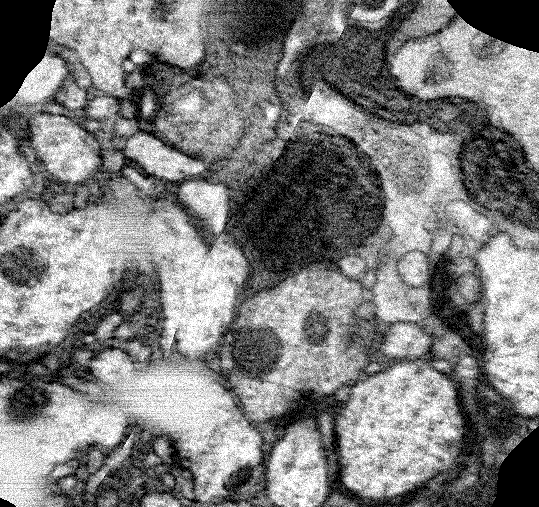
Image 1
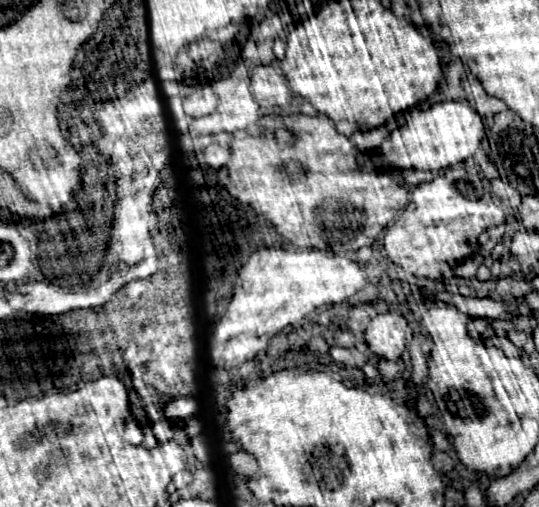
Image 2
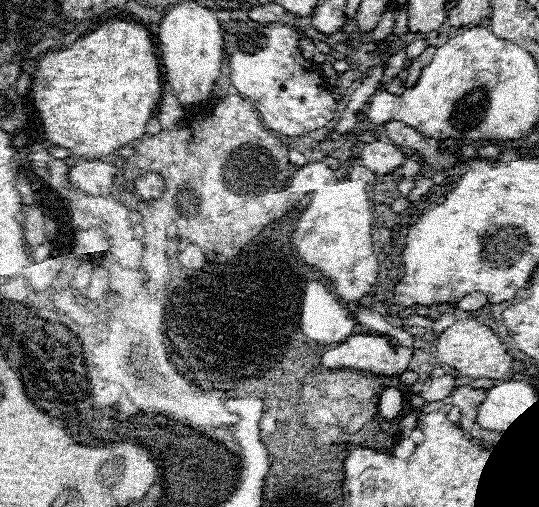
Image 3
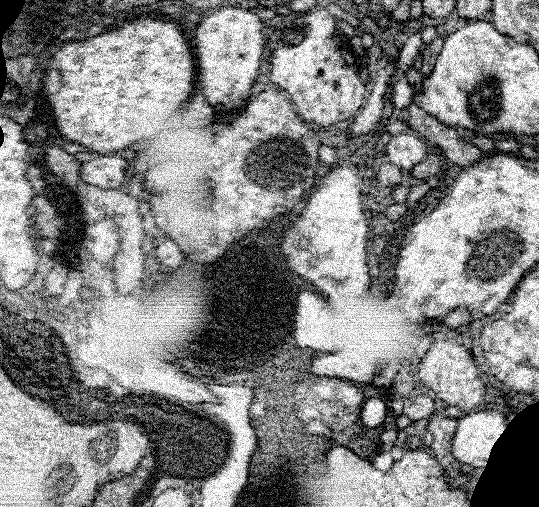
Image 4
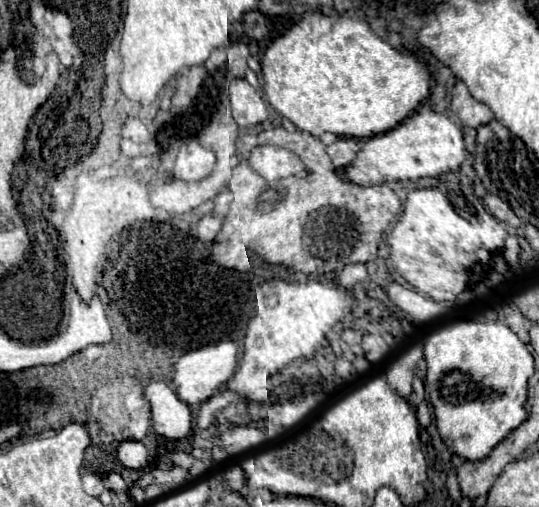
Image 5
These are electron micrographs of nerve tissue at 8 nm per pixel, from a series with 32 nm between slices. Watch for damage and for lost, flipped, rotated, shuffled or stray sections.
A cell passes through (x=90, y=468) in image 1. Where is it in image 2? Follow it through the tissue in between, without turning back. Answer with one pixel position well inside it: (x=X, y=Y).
(x=481, y=324)

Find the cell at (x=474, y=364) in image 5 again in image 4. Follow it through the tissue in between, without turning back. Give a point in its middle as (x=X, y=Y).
(x=477, y=77)

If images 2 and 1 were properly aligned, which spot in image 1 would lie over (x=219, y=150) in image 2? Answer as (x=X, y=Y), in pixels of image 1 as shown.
(x=355, y=269)

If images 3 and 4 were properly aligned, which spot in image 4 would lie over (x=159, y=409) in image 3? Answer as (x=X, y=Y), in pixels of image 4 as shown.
(x=149, y=390)

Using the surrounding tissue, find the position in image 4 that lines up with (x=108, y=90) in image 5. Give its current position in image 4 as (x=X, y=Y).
(x=10, y=304)

